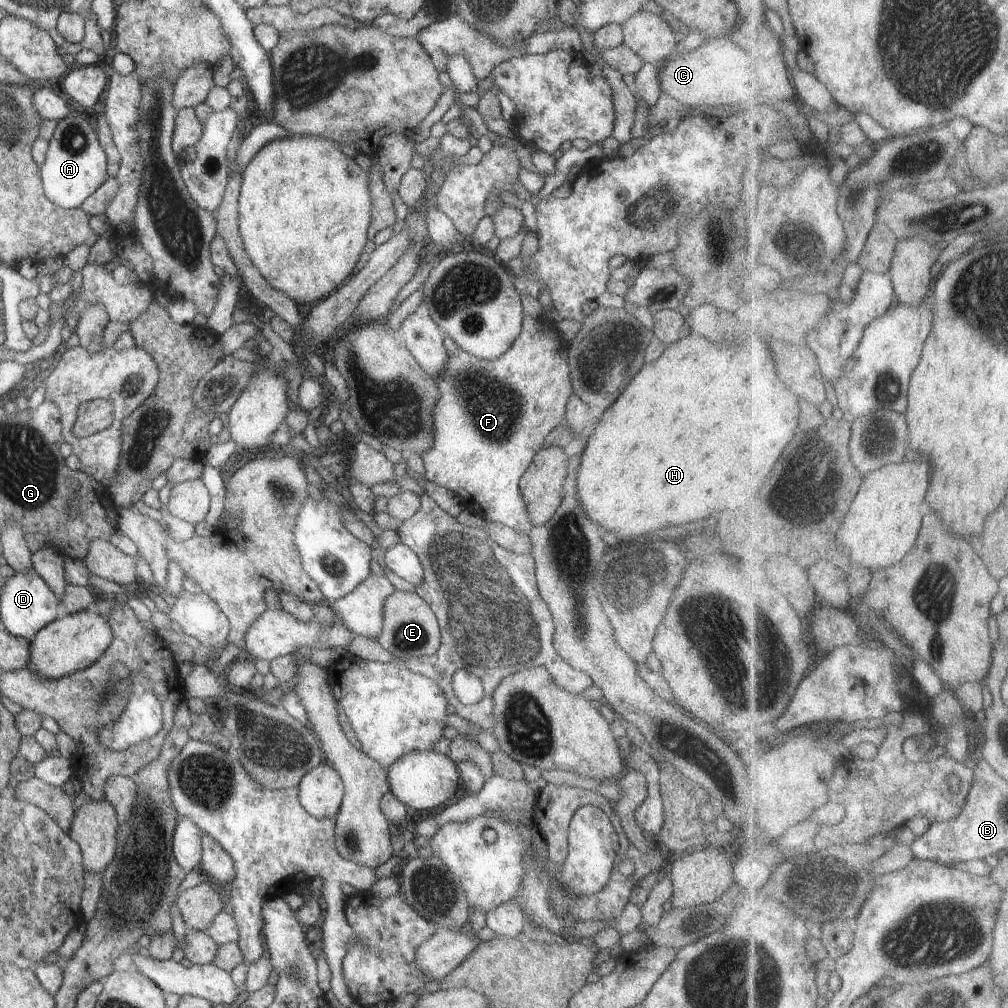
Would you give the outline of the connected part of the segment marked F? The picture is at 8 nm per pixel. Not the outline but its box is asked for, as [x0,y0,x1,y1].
[421,315,573,534]

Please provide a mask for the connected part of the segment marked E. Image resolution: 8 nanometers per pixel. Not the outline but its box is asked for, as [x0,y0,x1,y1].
[376,589,441,661]

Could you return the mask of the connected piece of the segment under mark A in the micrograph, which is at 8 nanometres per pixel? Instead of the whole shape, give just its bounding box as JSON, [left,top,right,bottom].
[40,109,109,210]

